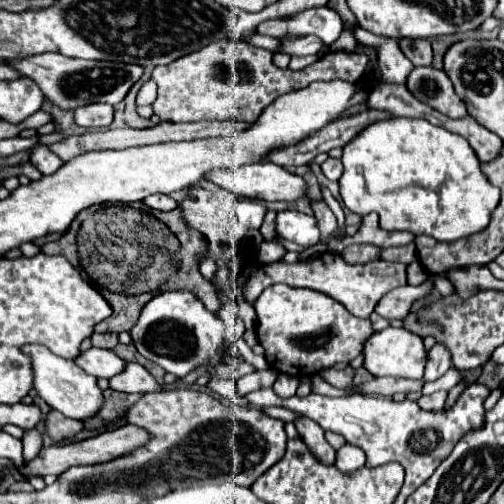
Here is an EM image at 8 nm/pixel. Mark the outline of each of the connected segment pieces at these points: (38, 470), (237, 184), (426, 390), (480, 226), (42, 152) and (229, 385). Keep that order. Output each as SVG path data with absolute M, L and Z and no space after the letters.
M124 424L120 428L114 428L114 430L106 430L94 438L88 438L88 440L82 440L82 442L74 442L74 444L66 444L66 446L50 446L50 448L42 448L40 454L30 462L30 464L24 464L22 466L22 474L24 476L30 476L30 474L36 474L36 476L46 476L46 474L62 474L64 470L72 468L72 466L92 466L92 464L102 464L102 462L112 462L114 458L120 458L120 456L126 456L126 454L132 454L134 450L146 446L146 442L150 440L150 434L148 430L142 430L140 426L134 426L134 424Z
M260 162L260 164L250 164L250 166L242 166L236 170L216 170L208 174L208 180L230 190L232 194L240 196L240 198L252 198L252 200L286 200L286 202L294 202L298 198L306 196L308 184L304 178L288 172L282 166L276 166L272 162Z
M453 367L450 368L442 377L434 382L426 382L421 390L422 395L430 395L436 391L449 391L462 380L462 375Z
M386 118L372 122L342 148L342 164L344 174L338 184L346 208L360 216L376 212L384 230L408 230L416 236L428 234L436 240L450 242L484 230L490 222L490 212L500 202L500 190L478 168L478 158L470 144L462 136L422 118Z
M42 142L30 148L30 164L34 164L42 174L54 174L60 166L62 160Z
M214 378L214 380L210 380L208 382L208 388L212 390L212 392L218 392L218 394L222 394L224 398L228 398L230 402L242 402L242 396L238 396L238 390L236 390L236 382L234 380L218 380L218 378Z

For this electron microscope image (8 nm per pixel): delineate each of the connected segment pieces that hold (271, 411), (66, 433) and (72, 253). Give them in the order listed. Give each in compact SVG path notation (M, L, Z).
M264 408L264 412L266 412L268 416L274 416L274 418L282 420L282 422L294 422L294 418L298 416L296 412L286 410L286 408Z
M50 410L48 416L46 416L46 434L48 434L54 442L70 440L70 438L74 438L80 430L82 430L82 422L80 422L80 420L66 418L66 416L60 414L58 410Z
M66 232L60 240L56 240L56 242L50 242L50 244L46 244L46 246L42 246L42 252L44 254L60 254L60 256L64 256L72 266L76 266L78 268L78 254L76 254L76 232Z

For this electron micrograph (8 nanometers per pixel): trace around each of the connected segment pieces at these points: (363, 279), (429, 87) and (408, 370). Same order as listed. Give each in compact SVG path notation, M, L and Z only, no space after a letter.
M324 252L320 254L316 260L312 262L294 262L294 264L282 264L282 262L274 262L274 264L246 264L244 272L248 274L248 284L244 288L244 296L246 300L252 304L258 294L268 288L270 284L288 284L288 286L298 286L298 288L314 288L318 292L324 292L328 296L332 296L334 300L342 302L346 306L346 310L358 318L368 318L376 304L380 302L380 298L384 294L388 294L390 290L398 288L398 286L406 286L406 264L400 262L386 262L386 260L378 260L378 262L368 262L362 266L350 266L342 260L340 254L332 254L332 252Z
M432 66L414 68L408 78L408 90L430 108L450 116L450 118L466 118L466 104L454 92L454 86L446 72L436 70Z
M386 328L382 332L372 334L364 344L364 368L380 378L380 376L398 376L418 380L424 374L428 350L424 346L424 338L406 330L406 328Z

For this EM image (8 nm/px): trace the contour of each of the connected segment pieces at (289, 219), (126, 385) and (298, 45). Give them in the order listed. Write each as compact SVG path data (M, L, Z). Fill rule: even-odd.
M284 210L276 214L276 234L302 248L314 246L320 240L316 218L296 210Z
M126 362L122 374L116 374L114 378L108 380L112 390L126 392L126 394L136 394L136 392L160 392L160 384L154 380L154 376L140 366L138 362Z
M304 36L298 40L282 40L282 52L288 52L290 56L306 56L306 54L318 54L324 48L322 40L314 36Z

